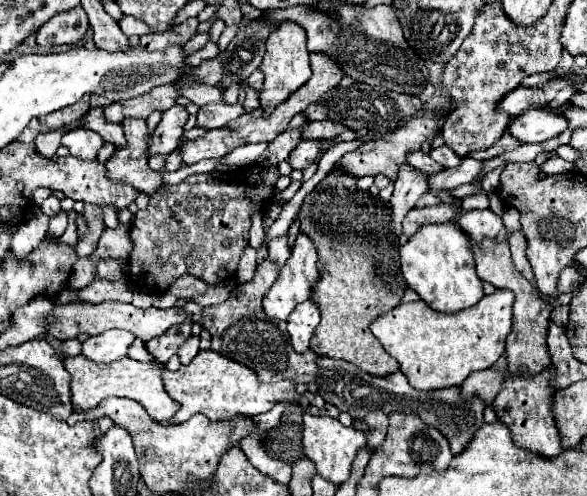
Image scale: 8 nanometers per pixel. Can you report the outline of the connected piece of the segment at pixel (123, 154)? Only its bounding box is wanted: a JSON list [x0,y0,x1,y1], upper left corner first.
[106,118,206,194]

